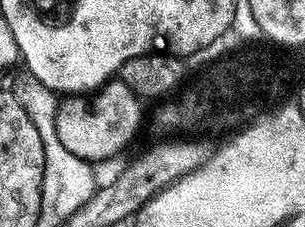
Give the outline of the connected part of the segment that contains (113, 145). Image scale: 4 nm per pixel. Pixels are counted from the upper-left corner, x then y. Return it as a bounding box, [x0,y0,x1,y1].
[55,78,143,162]

